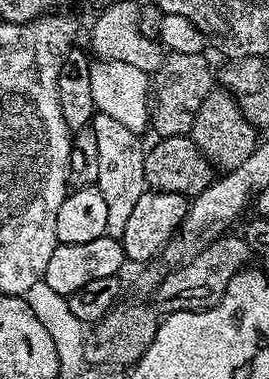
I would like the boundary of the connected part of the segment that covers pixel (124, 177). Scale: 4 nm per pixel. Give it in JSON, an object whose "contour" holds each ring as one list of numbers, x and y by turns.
{"contour":[[96,113,89,124,97,136,97,150,99,151,99,172,95,186,99,188,101,197,105,197,105,206,109,208,105,216,105,229,114,239,122,240,125,224,129,221,133,209,137,205,143,192,148,190,145,181,145,143,142,143,136,132,125,129,109,113]]}

